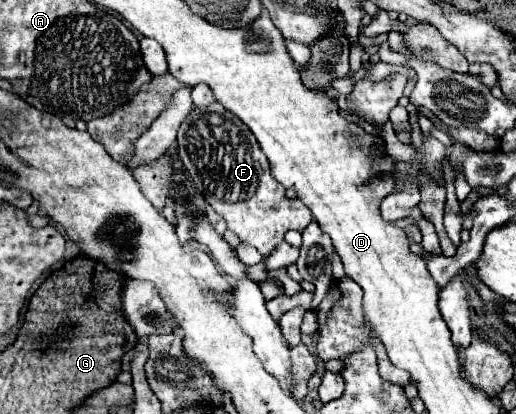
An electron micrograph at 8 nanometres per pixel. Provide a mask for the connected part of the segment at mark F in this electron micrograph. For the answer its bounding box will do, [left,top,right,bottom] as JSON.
[178,102,312,256]

